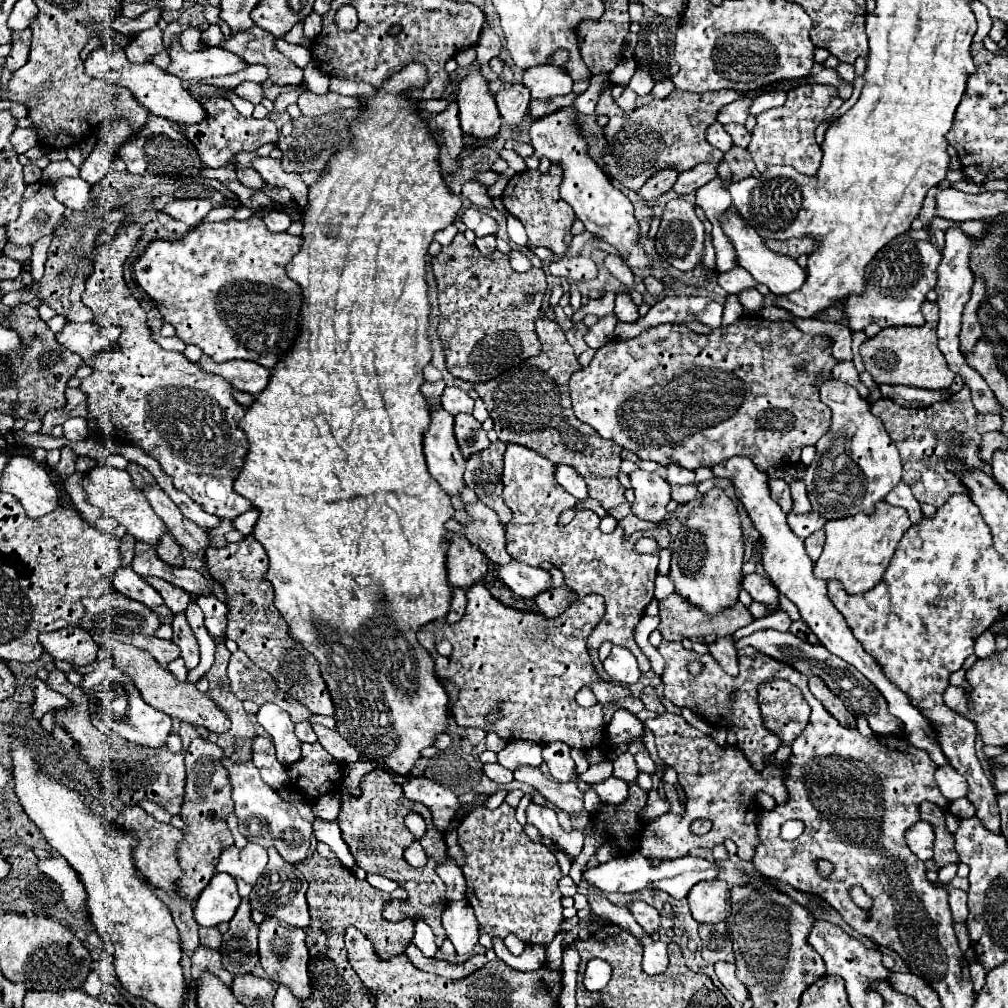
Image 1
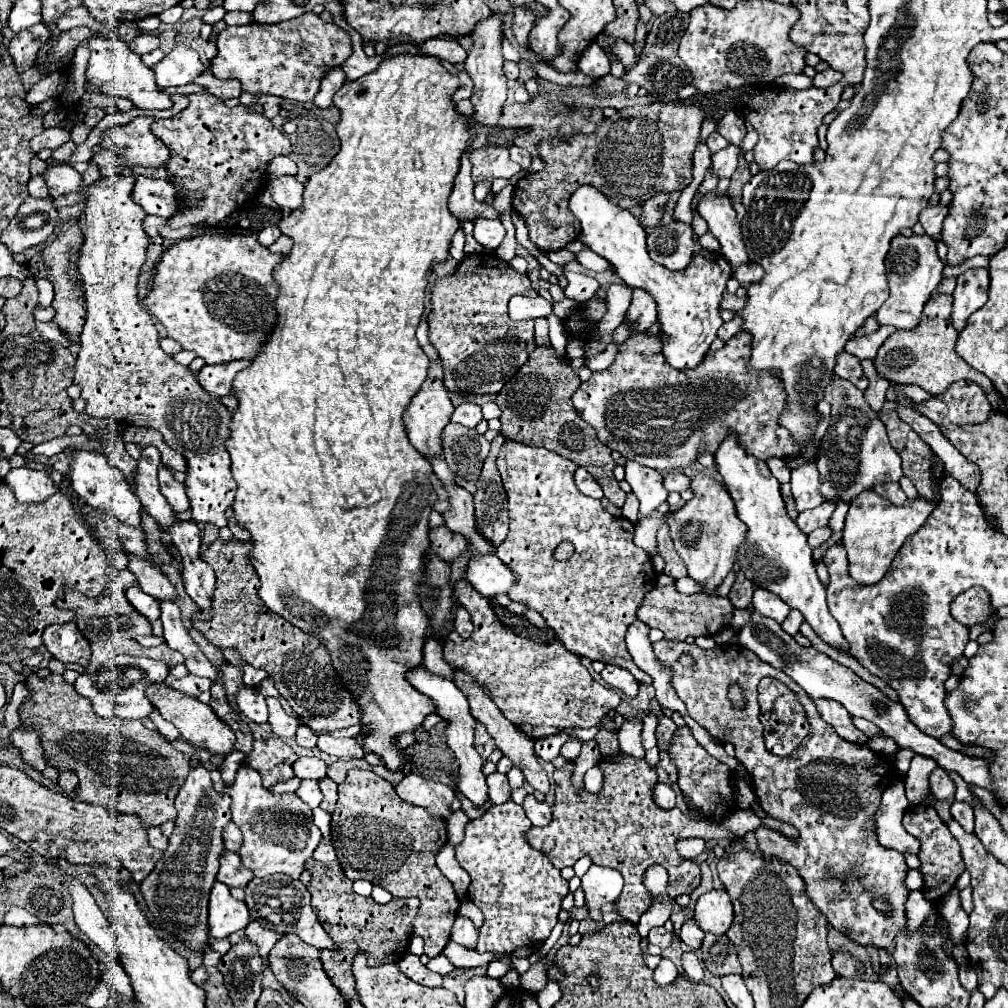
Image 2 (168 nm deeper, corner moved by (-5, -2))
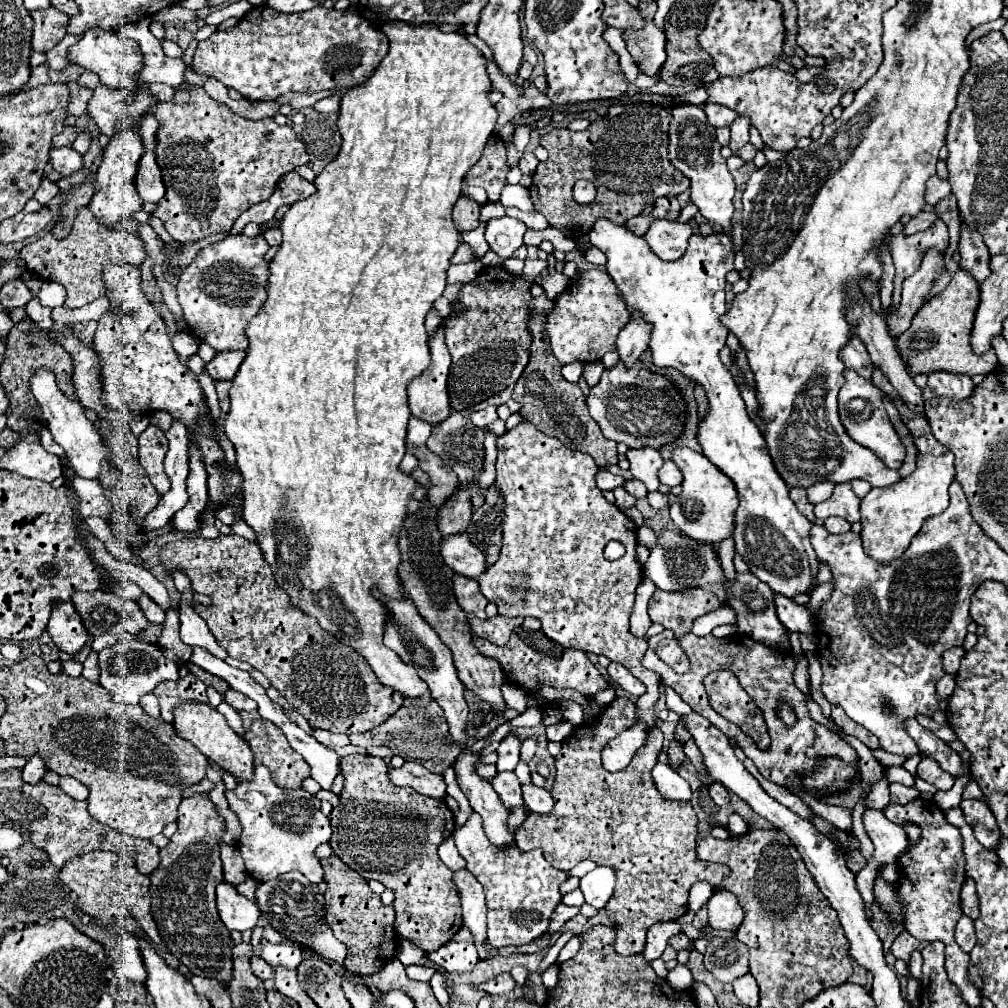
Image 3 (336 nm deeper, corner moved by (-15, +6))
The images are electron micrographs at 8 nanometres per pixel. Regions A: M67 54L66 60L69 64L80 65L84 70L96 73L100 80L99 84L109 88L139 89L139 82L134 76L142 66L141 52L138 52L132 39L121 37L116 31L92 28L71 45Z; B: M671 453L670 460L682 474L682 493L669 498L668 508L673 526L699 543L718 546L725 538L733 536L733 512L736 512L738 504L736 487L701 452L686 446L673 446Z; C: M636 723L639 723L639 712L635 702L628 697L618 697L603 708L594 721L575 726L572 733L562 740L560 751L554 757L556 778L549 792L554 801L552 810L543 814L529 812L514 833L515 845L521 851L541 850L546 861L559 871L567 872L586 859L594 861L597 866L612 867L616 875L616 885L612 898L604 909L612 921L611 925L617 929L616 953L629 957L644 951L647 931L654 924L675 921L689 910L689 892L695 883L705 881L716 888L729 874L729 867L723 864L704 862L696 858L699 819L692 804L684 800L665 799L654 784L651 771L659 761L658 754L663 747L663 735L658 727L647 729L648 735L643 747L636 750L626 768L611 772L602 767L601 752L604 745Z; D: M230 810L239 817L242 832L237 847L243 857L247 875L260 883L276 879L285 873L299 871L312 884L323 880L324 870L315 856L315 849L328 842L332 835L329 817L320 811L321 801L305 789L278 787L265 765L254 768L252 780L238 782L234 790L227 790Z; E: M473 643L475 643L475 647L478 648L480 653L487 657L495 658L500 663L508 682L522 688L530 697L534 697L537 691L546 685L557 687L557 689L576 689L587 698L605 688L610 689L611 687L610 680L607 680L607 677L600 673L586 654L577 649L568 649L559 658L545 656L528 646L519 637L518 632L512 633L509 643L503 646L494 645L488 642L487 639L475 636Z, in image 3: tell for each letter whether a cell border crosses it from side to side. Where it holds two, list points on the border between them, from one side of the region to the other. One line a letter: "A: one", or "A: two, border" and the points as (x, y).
A: one
B: one
C: one
D: one
E: one

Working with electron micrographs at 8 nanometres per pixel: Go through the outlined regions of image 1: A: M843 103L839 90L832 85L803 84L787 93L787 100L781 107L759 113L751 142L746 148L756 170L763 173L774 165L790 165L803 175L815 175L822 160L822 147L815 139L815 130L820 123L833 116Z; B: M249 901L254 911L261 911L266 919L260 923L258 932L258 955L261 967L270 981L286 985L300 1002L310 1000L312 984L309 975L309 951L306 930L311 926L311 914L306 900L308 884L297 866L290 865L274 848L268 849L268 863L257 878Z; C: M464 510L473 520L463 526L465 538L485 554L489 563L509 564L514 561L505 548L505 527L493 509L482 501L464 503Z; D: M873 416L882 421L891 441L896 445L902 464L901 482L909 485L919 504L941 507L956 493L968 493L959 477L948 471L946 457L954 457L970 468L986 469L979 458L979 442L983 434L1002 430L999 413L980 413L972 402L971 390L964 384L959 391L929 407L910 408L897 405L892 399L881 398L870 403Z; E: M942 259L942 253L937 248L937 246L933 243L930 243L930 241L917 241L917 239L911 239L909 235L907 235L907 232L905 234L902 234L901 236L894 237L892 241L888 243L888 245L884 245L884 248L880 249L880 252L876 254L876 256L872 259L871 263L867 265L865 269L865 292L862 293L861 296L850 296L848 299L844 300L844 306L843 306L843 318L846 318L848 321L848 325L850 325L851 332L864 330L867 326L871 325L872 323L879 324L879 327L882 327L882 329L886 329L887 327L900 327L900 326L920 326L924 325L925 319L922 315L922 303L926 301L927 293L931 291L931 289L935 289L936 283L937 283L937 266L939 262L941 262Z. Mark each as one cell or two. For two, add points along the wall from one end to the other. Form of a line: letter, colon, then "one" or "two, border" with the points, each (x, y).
A: one
B: two, border (266, 917), (274, 916), (279, 921), (290, 926), (296, 926), (305, 930)
C: one
D: one
E: one

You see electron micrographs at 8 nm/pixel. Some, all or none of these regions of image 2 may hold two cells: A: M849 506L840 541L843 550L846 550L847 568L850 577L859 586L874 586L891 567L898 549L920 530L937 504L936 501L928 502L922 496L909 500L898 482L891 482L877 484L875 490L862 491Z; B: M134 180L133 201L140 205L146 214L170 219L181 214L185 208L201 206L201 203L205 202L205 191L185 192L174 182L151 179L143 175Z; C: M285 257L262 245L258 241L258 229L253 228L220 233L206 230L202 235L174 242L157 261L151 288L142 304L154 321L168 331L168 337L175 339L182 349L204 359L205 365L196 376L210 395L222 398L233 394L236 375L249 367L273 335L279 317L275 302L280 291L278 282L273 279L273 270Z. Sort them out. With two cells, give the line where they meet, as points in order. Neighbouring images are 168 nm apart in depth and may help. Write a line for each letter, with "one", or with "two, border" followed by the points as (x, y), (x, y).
A: two, border (874, 491), (883, 495), (894, 504), (901, 505), (908, 501)
B: one
C: two, border (250, 360), (239, 358), (219, 364), (205, 364)

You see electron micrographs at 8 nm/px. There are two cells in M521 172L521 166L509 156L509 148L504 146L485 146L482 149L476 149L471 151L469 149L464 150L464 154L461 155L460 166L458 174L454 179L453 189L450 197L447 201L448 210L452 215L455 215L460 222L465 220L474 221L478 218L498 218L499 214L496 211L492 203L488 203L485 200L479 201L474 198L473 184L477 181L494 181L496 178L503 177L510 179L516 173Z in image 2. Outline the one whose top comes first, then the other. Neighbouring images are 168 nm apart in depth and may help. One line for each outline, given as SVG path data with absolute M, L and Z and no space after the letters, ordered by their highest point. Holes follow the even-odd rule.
M485 146L470 153L473 184L477 181L494 181L503 177L510 179L521 172L521 166L509 156L509 148L504 146Z
M464 150L461 155L458 174L454 179L453 189L447 201L448 210L455 215L460 222L474 221L478 218L498 218L499 214L492 203L474 198L473 180L471 176L472 162L471 150Z

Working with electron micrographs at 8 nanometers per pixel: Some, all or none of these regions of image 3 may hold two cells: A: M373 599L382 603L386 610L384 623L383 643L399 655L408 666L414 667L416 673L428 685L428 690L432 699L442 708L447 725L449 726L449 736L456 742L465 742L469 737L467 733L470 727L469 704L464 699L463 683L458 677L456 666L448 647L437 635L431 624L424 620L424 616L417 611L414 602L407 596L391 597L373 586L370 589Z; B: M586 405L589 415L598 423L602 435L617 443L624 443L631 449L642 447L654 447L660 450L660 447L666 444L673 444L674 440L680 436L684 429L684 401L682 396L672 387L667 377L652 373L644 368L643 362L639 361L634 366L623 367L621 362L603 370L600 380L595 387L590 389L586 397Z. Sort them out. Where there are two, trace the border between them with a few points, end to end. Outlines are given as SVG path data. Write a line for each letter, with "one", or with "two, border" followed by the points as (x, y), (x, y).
A: one
B: one

